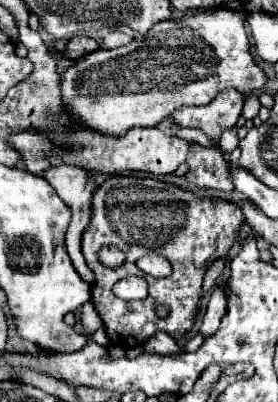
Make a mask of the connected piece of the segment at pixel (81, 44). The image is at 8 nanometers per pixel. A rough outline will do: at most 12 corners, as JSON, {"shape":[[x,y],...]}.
{"shape":[[72,37],[64,55],[80,59],[98,49],[98,43],[90,37]]}

